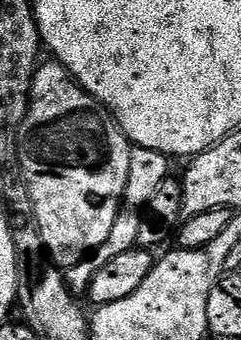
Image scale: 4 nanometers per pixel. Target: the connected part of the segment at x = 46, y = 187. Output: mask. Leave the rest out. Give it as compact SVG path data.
M53 59L47 60L48 63L39 64L34 70L34 82L32 83L32 91L30 92L30 110L26 116L26 122L22 124L20 130L20 144L22 146L22 169L26 172L26 181L28 183L28 191L32 195L32 203L34 204L34 219L38 223L38 230L44 239L47 250L52 254L52 260L59 267L69 267L78 264L83 260L84 255L90 255L93 249L101 250L105 246L106 240L114 233L114 224L118 218L118 214L124 205L126 196L126 184L128 183L128 175L130 171L130 151L132 142L126 137L126 133L118 125L114 119L114 114L97 101L87 89L82 88L74 77L59 63Z

